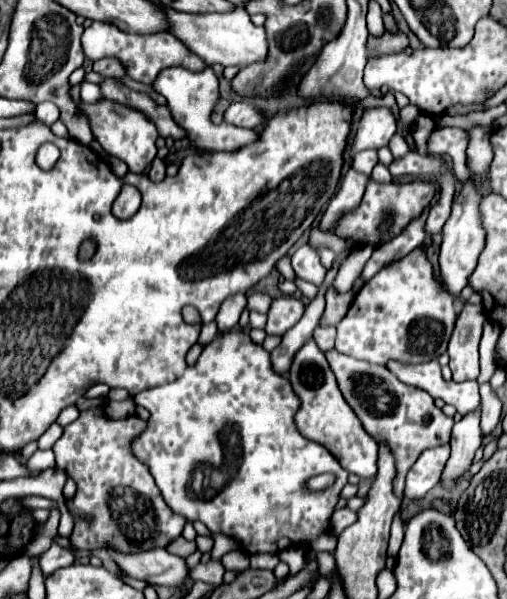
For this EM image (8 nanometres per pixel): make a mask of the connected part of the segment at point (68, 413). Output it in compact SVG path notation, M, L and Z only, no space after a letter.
M67 406L65 410L61 410L61 414L59 414L57 422L59 422L61 426L67 426L67 424L75 422L75 420L77 420L77 416L79 416L79 410L77 410L77 406Z

